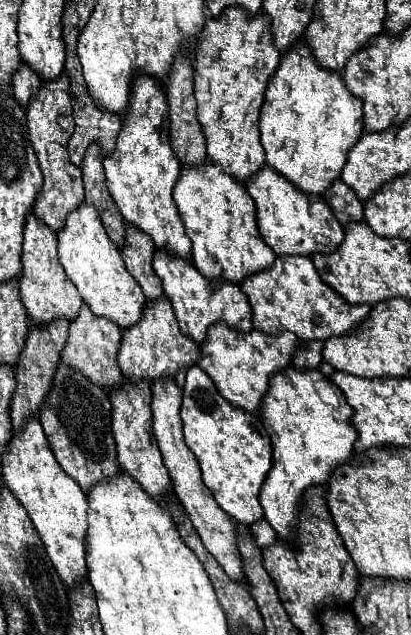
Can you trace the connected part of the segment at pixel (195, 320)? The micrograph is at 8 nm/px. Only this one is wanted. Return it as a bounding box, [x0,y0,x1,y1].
[153,251,251,343]

